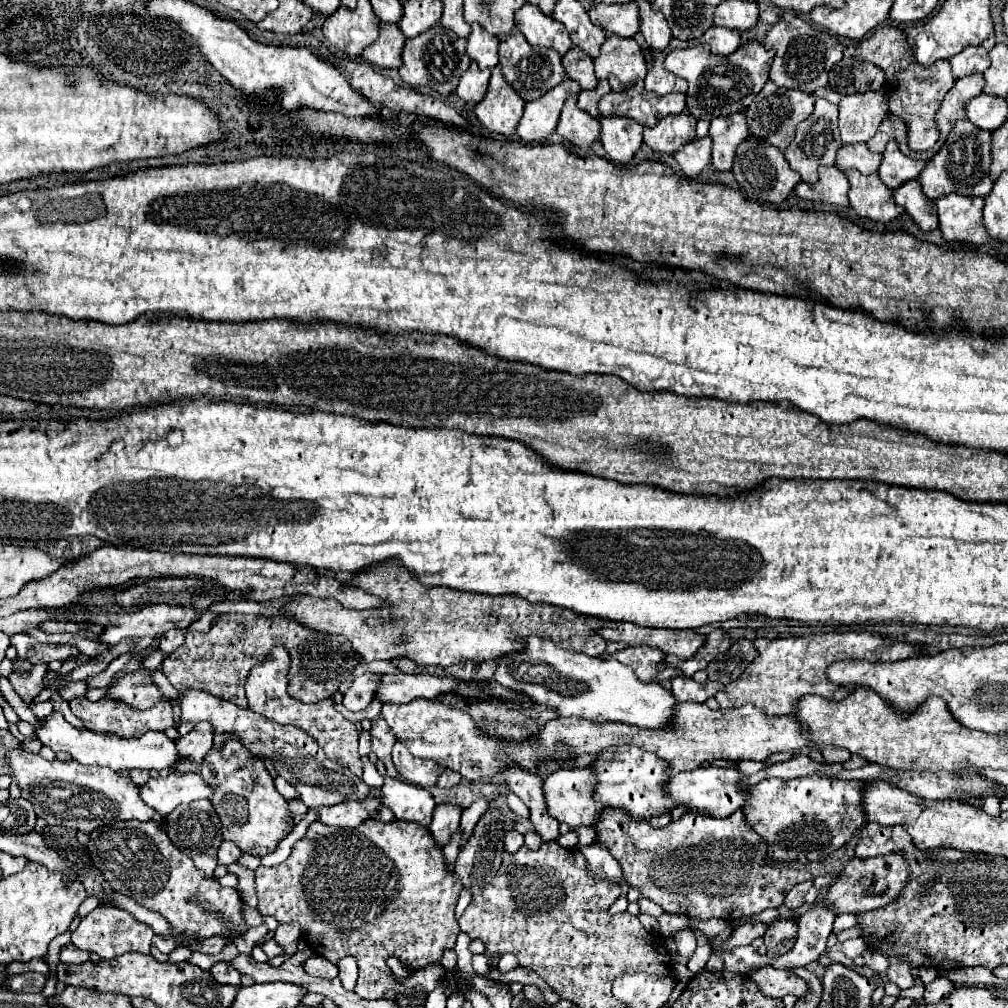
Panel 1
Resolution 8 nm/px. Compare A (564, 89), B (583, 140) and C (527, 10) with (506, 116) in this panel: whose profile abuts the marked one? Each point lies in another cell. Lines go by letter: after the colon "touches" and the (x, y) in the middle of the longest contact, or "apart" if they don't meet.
A: touches (520, 117)
B: apart
C: apart

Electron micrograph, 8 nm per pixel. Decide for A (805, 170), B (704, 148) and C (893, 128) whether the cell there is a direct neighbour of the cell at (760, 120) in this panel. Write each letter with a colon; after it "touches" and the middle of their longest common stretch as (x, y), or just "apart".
A: touches (801, 122)
B: apart
C: apart

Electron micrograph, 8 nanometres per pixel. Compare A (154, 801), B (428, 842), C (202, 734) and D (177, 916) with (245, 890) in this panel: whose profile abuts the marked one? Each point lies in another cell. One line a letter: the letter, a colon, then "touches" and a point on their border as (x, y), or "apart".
A: apart
B: touches (255, 889)
C: apart
D: touches (239, 894)

